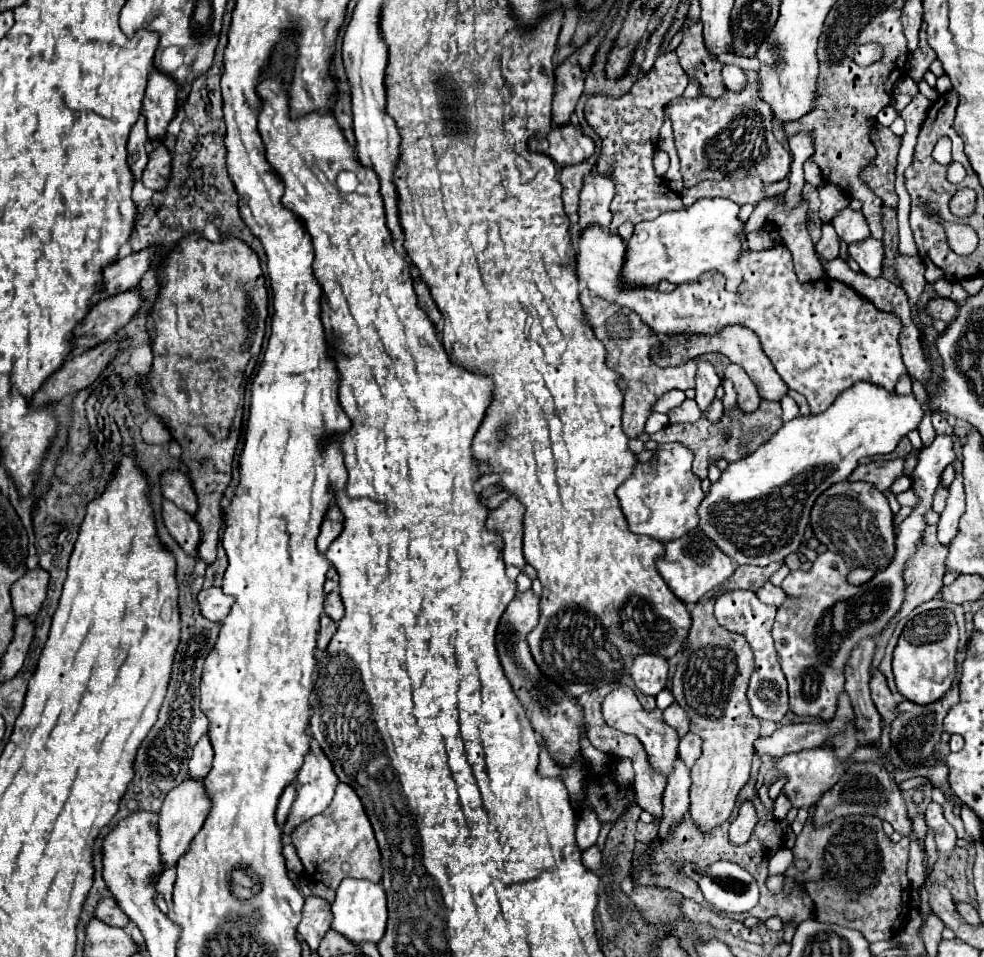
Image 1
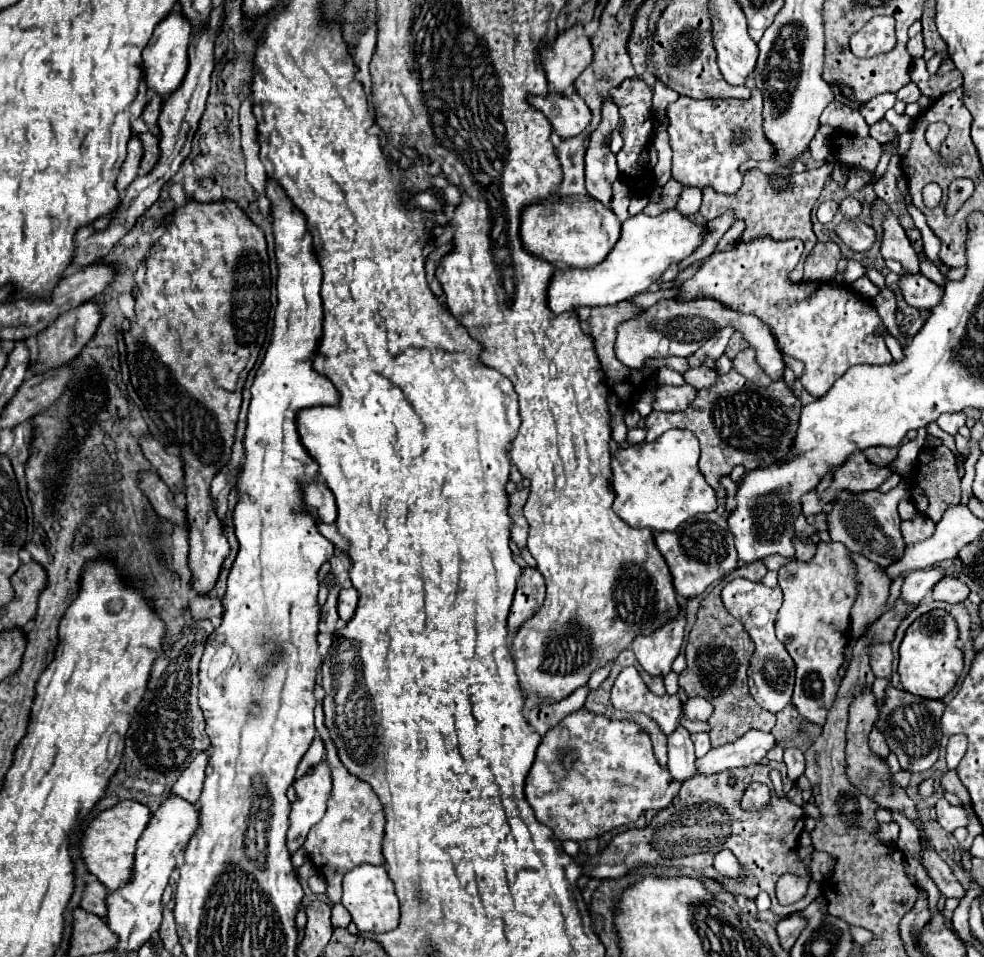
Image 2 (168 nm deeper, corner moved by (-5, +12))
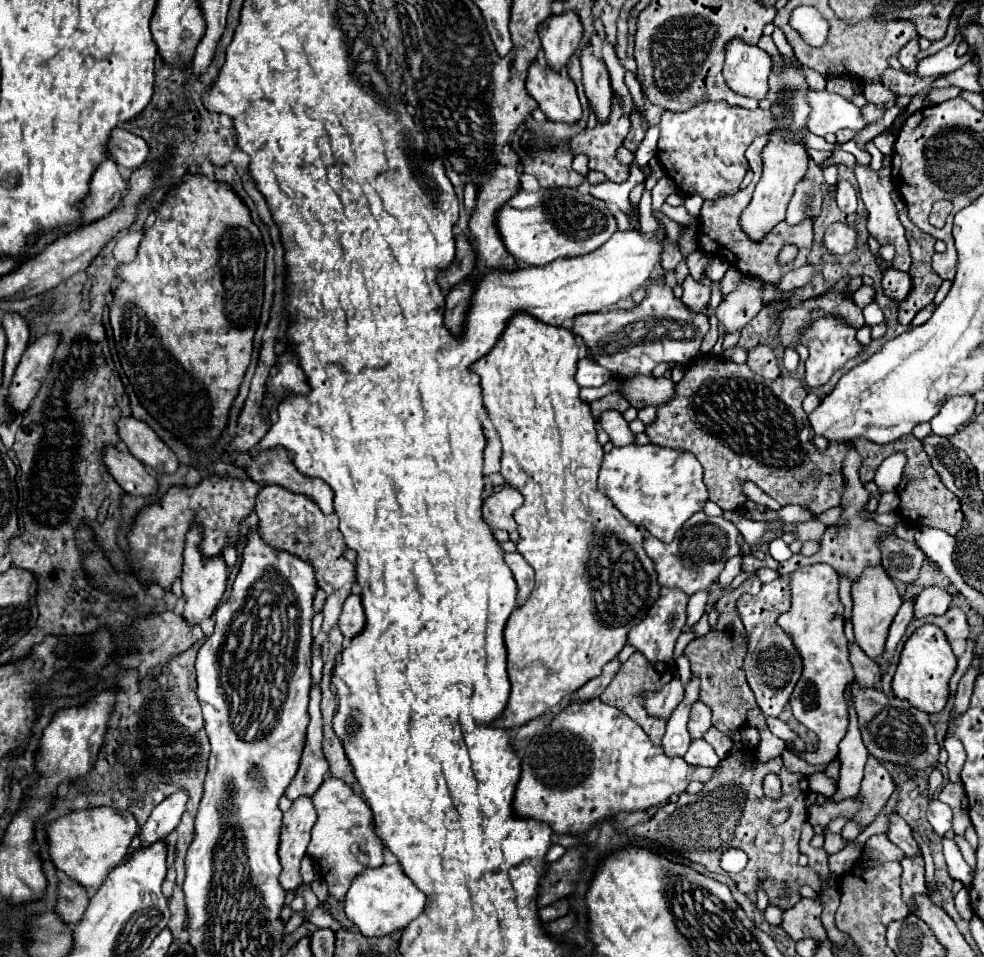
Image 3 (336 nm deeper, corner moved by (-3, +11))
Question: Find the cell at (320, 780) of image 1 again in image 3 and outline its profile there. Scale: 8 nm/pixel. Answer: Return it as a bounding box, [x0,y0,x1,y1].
[280,797,316,891]

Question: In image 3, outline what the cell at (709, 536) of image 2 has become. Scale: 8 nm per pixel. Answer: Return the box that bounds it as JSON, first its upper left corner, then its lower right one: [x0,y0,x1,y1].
[644,513,740,595]

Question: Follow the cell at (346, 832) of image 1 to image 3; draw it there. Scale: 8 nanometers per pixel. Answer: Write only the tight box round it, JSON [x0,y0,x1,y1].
[308,777,384,901]

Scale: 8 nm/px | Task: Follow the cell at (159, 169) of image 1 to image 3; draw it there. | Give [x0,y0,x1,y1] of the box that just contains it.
[108,129,150,169]

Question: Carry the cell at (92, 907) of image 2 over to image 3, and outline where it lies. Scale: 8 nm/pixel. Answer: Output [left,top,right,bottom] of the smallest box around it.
[56,875,90,925]

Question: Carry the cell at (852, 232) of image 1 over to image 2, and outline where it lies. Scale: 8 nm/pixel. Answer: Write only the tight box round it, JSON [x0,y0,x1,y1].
[840,198,862,220]

